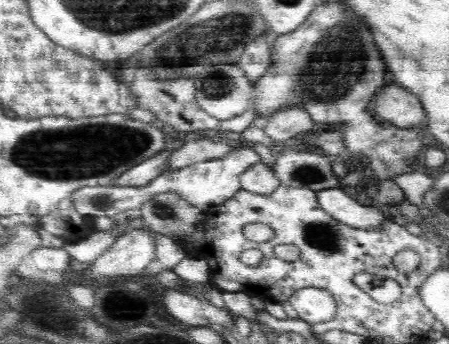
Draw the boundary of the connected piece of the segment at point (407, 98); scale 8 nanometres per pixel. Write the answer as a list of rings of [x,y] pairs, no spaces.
[[[388,84],[376,94],[376,115],[400,129],[412,129],[426,120],[426,112],[415,94],[398,84]]]

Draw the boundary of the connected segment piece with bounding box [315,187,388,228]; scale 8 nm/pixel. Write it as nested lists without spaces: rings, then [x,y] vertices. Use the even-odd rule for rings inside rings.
[[[339,187],[316,191],[318,204],[336,220],[348,226],[374,228],[388,218],[385,209],[360,206]]]

